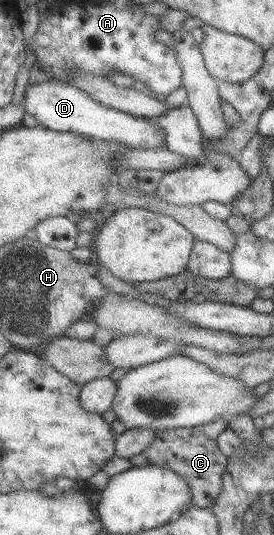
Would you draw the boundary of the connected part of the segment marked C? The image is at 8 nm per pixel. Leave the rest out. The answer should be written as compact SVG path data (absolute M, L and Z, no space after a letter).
M201 426L191 428L167 428L163 432L156 431L154 441L146 449L130 459L133 467L146 467L148 465L157 465L158 467L167 467L179 473L190 486L191 500L189 507L209 507L209 505L218 497L220 488L223 487L222 475L226 471L228 457L219 449L219 441L212 440L208 433L204 433Z

